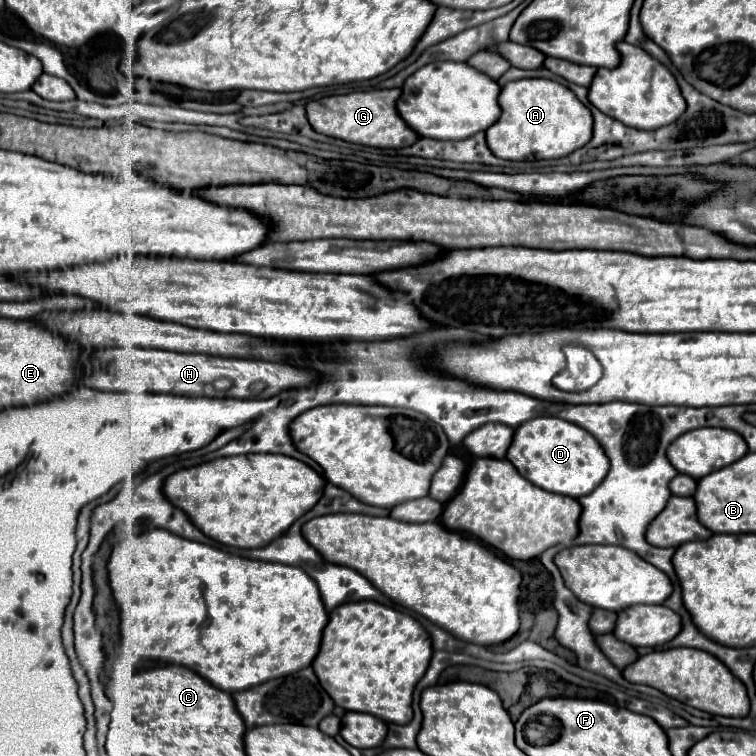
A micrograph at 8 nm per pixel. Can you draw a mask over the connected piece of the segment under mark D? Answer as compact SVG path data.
M541 416L523 422L513 434L507 460L537 488L571 498L589 494L609 472L609 458L605 456L601 444L587 430L557 416Z

